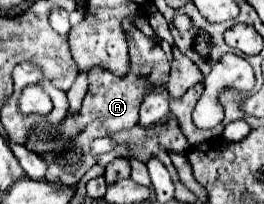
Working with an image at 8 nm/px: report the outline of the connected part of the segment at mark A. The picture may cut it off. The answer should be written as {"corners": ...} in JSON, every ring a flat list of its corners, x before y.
{"corners":[[124,19,122,23,128,39,130,71,124,77,112,75,108,69,92,67,88,71,88,91,82,101,82,109,66,117,58,127,38,125,36,133,32,133,32,141,26,145,30,151,40,153,48,161,46,181,56,185,74,187,86,175,86,171,96,163,94,157,88,155,88,145,94,137,106,137,108,133,120,129,132,129,138,123,138,111,150,89,168,83,170,61,160,45,150,41,141,31]]}

